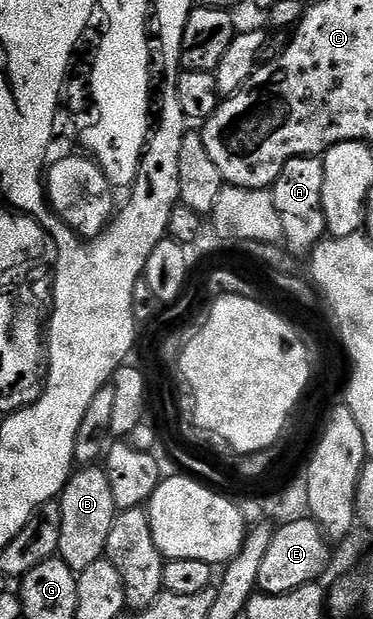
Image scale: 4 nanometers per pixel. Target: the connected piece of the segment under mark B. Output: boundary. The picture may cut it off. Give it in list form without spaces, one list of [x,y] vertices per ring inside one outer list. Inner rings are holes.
[[[78,468],[65,484],[59,500],[63,511],[63,527],[59,531],[57,552],[67,567],[75,571],[91,567],[91,563],[105,557],[107,535],[111,535],[111,523],[119,512],[104,468]]]

